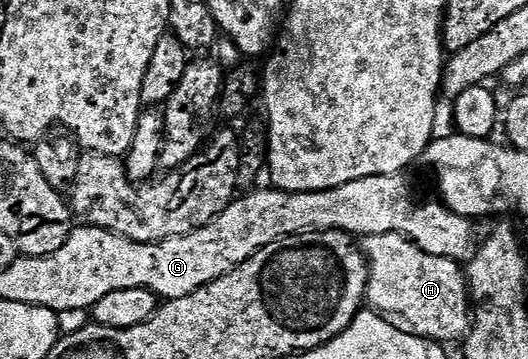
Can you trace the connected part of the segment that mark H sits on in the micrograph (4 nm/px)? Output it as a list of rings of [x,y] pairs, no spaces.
[[[401,234],[368,235],[364,238],[365,251],[371,261],[371,281],[365,291],[368,303],[376,312],[401,319],[404,330],[411,335],[430,339],[432,342],[460,342],[467,338],[474,326],[473,307],[470,290],[467,285],[466,272],[452,258],[435,257],[425,253],[416,243]]]

